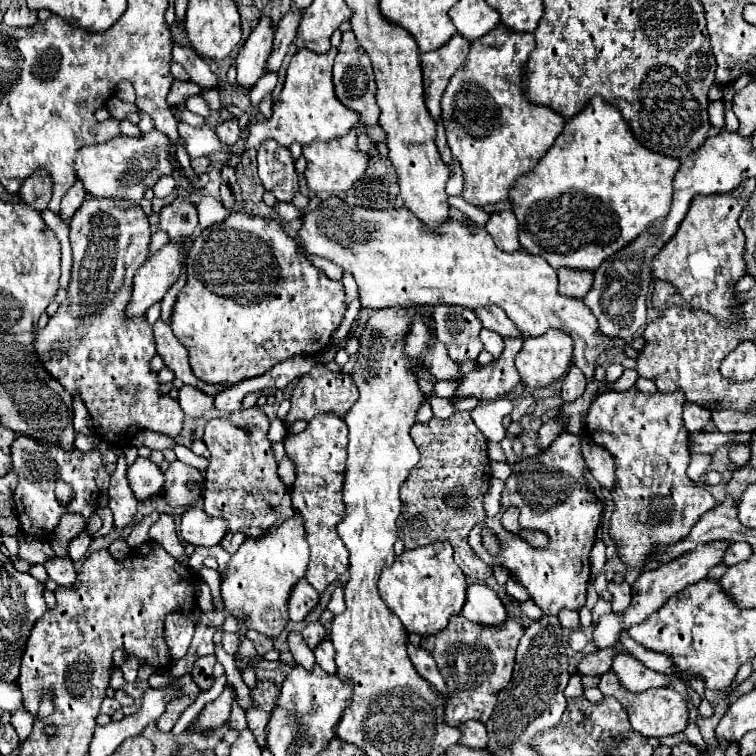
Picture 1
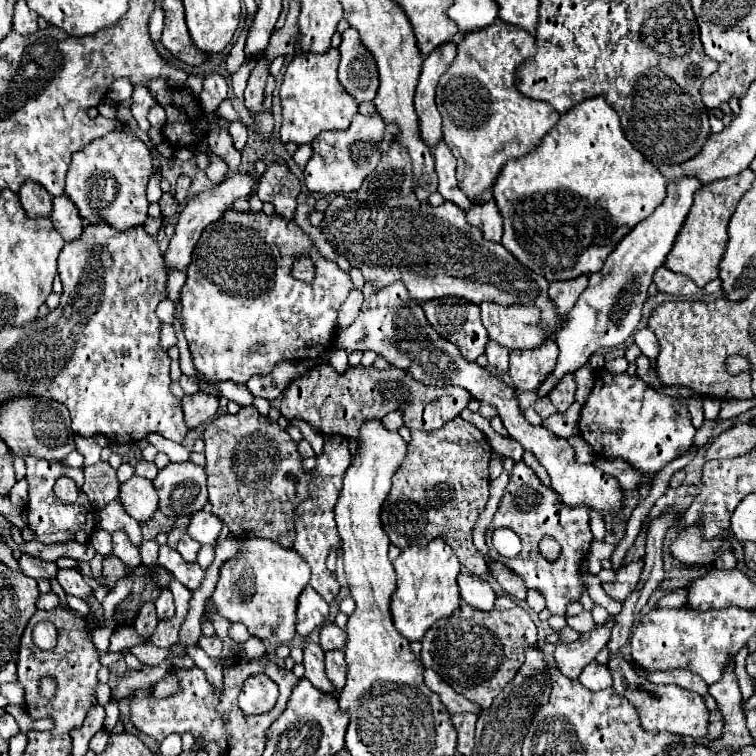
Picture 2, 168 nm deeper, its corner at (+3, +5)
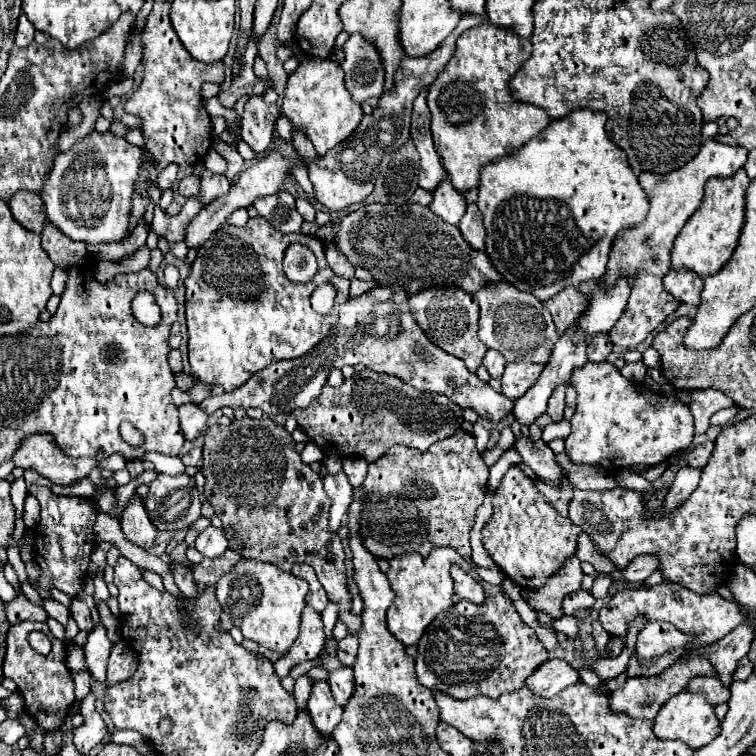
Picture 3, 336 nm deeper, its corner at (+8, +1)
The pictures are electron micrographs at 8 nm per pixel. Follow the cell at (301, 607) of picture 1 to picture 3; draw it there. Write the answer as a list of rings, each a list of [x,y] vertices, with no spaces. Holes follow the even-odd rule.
[[[305,606],[303,616],[301,616],[299,636],[293,642],[293,646],[289,648],[289,652],[283,654],[283,658],[279,658],[275,662],[275,672],[283,678],[289,674],[289,668],[293,664],[317,658],[317,654],[323,648],[323,642],[325,642],[325,632],[323,632],[321,614],[315,612],[311,606]]]

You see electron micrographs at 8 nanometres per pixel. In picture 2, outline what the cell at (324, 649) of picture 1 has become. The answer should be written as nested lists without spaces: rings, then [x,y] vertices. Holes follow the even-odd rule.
[[[342,650],[326,652],[326,676],[328,676],[330,682],[336,686],[336,690],[344,688],[346,670],[348,670],[348,666],[346,666],[344,652],[342,652]]]

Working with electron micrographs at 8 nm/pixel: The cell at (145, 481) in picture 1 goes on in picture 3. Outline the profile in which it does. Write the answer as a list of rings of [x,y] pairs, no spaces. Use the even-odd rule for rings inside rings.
[[[133,494],[123,506],[119,522],[125,532],[125,538],[147,550],[153,544],[157,528],[151,524],[143,502],[145,500],[139,494]]]

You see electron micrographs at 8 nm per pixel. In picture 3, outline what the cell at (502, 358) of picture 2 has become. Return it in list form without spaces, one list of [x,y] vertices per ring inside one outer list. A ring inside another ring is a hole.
[[[487,350],[485,358],[483,358],[483,366],[491,374],[491,378],[499,380],[501,374],[503,374],[503,368],[505,368],[505,358],[499,352],[495,352],[495,350]]]

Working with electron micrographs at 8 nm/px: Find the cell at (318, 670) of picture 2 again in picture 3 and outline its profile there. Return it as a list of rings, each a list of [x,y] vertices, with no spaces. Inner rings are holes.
[[[325,680],[313,682],[313,690],[307,700],[307,710],[309,710],[315,726],[325,734],[333,732],[333,728],[335,728],[335,724],[339,724],[341,712],[343,712],[343,708],[333,700],[329,684]]]

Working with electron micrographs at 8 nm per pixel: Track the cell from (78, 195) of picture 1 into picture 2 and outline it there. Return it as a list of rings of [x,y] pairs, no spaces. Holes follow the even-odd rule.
[[[64,194],[54,198],[54,212],[52,212],[50,220],[66,242],[80,238],[80,234],[84,230],[84,220],[78,216],[76,206]]]

